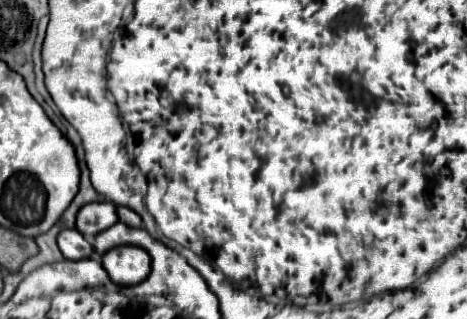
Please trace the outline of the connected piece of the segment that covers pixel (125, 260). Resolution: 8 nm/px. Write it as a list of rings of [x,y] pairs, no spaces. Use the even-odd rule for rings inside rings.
[[[117,246],[101,256],[101,264],[117,286],[143,282],[151,272],[151,258],[139,246]]]

